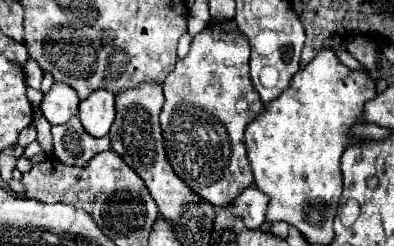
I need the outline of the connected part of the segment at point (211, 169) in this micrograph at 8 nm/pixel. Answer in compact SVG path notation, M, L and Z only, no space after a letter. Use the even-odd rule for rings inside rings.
M234 21L212 23L192 39L188 55L176 63L176 69L162 83L166 103L160 113L160 125L168 161L172 163L176 175L192 191L196 191L216 207L226 207L228 199L232 199L234 195L238 195L238 191L254 183L252 169L246 157L244 131L248 123L254 121L254 117L258 117L264 111L264 103L260 101L260 95L254 91L254 85L250 81L248 61L250 43L240 33L238 25Z

